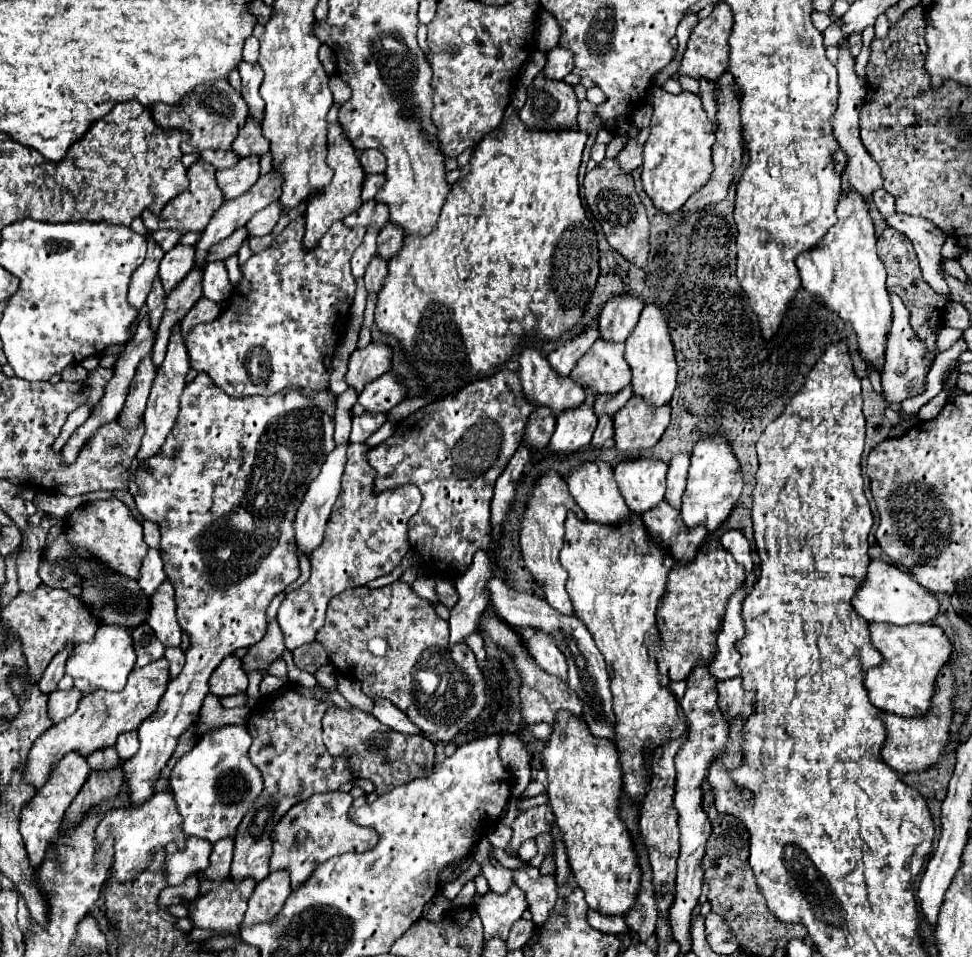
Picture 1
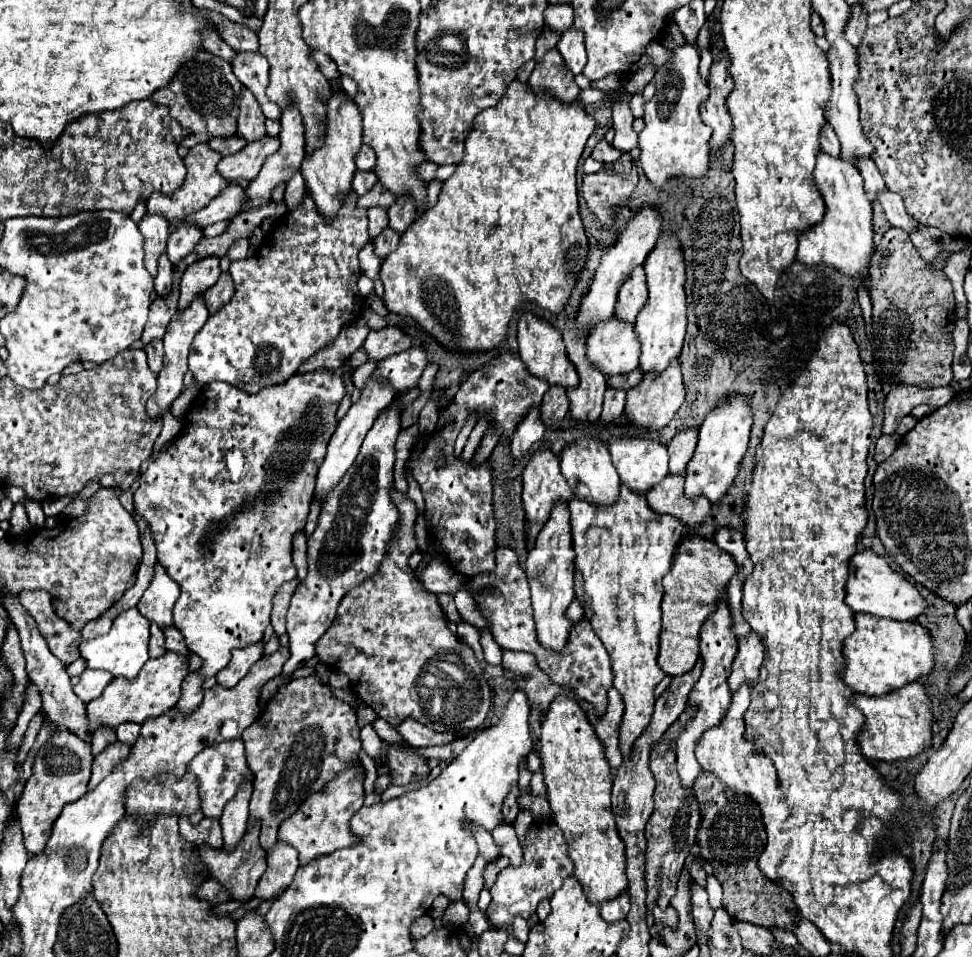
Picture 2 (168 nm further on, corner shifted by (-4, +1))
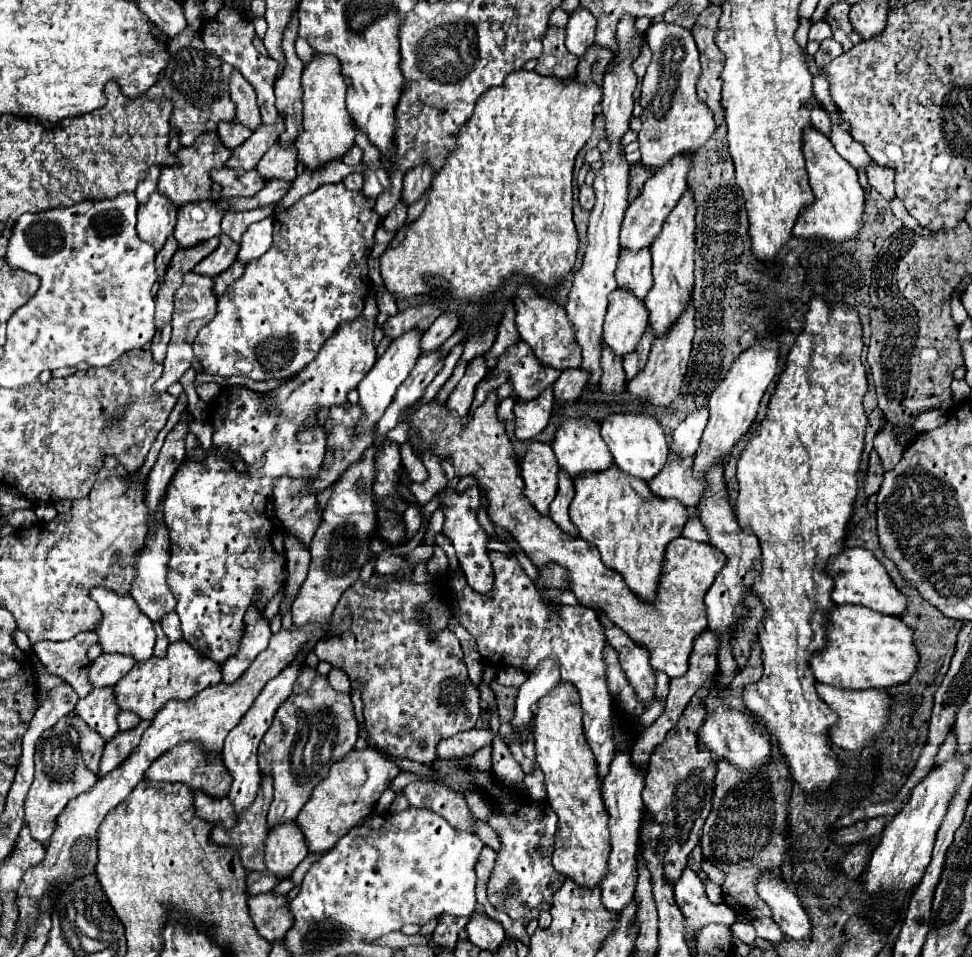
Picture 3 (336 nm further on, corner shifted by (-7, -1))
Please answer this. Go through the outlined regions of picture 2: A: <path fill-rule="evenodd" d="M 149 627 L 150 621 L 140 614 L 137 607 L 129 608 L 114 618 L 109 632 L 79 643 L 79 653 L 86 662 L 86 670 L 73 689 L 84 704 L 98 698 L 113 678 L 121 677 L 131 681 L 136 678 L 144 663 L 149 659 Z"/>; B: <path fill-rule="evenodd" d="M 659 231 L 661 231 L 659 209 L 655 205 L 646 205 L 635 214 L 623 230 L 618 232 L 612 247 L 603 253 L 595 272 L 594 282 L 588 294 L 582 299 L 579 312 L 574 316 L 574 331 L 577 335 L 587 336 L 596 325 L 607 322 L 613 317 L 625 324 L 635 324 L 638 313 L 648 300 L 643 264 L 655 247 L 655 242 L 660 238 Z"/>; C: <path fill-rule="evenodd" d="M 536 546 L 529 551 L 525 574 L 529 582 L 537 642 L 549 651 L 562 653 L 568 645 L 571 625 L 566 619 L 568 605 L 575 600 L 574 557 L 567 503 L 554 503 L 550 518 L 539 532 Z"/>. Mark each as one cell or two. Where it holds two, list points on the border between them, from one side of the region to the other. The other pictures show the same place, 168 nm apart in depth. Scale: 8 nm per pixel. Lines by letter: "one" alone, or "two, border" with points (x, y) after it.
A: two, border (86, 669), (104, 669), (113, 677)
B: two, border (642, 265), (638, 265), (619, 287), (614, 305), (614, 316)
C: one

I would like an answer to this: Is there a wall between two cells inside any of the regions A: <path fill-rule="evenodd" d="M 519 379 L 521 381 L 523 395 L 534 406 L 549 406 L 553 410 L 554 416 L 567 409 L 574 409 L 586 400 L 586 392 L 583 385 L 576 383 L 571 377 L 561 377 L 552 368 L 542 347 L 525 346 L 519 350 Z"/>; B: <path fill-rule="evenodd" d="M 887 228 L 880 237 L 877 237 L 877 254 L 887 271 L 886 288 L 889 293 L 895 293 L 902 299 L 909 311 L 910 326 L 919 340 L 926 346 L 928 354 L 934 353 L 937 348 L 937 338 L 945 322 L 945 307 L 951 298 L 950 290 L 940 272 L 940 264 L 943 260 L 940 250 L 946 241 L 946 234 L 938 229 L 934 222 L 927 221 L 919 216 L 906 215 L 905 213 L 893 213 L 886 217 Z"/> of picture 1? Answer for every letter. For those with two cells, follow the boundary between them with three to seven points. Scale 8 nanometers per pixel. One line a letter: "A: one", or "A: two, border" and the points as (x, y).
A: one
B: two, border (887, 226), (897, 229), (910, 241), (918, 259), (922, 277), (938, 293), (949, 299)

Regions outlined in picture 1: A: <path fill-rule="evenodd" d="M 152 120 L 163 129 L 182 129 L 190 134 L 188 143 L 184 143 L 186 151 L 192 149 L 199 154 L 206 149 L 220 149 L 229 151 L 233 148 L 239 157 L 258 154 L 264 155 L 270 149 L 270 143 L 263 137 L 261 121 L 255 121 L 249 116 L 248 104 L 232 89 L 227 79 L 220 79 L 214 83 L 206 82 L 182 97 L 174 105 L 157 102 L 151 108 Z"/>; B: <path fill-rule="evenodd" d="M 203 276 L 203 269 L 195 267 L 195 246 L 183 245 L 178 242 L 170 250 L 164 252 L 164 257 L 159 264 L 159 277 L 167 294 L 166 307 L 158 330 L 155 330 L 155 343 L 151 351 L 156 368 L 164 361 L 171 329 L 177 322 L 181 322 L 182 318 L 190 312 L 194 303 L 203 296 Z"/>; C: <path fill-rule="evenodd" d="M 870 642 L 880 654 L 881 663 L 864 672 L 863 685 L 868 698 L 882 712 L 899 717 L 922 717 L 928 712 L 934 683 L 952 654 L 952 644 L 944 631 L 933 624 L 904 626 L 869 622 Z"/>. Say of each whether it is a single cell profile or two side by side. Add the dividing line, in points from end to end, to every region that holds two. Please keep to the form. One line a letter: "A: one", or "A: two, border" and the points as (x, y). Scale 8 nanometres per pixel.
A: two, border (249, 116), (237, 132), (231, 145), (232, 147)
B: two, border (194, 265), (181, 280), (167, 294)
C: one

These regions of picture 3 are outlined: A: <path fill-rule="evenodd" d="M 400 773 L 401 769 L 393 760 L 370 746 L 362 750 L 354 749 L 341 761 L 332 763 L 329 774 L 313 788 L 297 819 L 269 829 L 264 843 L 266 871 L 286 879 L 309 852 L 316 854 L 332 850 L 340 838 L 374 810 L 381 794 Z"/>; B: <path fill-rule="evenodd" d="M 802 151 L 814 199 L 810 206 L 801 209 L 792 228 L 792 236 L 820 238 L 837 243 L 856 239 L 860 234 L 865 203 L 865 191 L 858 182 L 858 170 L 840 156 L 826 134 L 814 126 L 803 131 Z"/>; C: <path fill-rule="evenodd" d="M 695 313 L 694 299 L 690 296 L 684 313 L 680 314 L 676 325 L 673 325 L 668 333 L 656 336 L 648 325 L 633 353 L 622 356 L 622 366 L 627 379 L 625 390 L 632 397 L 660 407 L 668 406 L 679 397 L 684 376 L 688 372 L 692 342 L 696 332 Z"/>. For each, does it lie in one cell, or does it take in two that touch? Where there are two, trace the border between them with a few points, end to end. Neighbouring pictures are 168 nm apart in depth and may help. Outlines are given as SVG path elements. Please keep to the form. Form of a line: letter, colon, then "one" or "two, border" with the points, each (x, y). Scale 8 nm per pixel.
A: two, border (296, 820), (297, 827), (303, 834), (309, 851)
B: one
C: two, border (656, 336), (652, 340), (644, 366), (631, 379), (627, 380)

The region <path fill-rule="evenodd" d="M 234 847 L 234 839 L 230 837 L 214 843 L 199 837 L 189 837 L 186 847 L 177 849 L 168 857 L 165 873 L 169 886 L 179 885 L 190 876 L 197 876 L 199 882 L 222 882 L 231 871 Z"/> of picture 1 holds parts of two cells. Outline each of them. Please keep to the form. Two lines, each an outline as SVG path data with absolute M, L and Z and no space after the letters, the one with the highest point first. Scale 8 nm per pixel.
M189 837L186 847L168 857L168 867L165 868L166 880L169 886L179 885L190 876L200 875L209 866L213 843L199 837Z
M230 837L214 842L209 866L200 875L197 875L199 882L202 880L222 882L225 880L231 871L234 847L234 839Z

